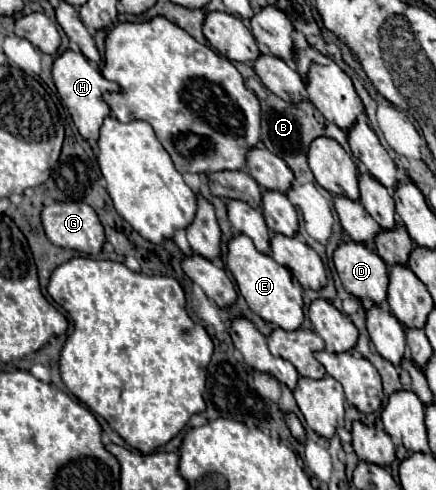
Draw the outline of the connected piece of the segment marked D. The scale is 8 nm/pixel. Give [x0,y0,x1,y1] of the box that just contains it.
[333,241,389,305]

